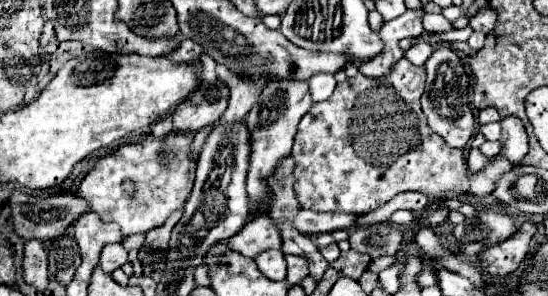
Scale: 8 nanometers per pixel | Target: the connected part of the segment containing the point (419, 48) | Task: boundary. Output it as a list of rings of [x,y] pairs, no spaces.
[[[423,40],[415,42],[405,52],[405,58],[409,58],[409,62],[417,64],[417,66],[425,64],[427,86],[425,86],[425,92],[421,96],[421,108],[423,108],[423,114],[427,118],[429,128],[433,132],[437,132],[451,148],[463,148],[469,142],[469,138],[473,136],[475,116],[473,116],[473,112],[469,108],[469,98],[467,98],[469,76],[467,76],[467,70],[463,66],[461,58],[449,46],[443,46],[443,48],[439,48],[439,50],[433,52],[433,46],[427,44],[427,42],[423,42]]]

